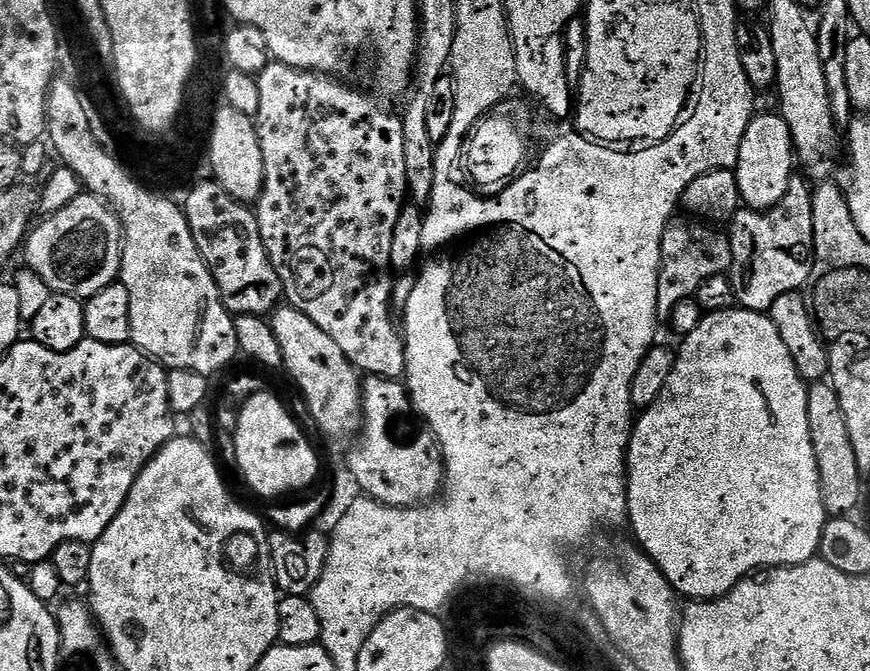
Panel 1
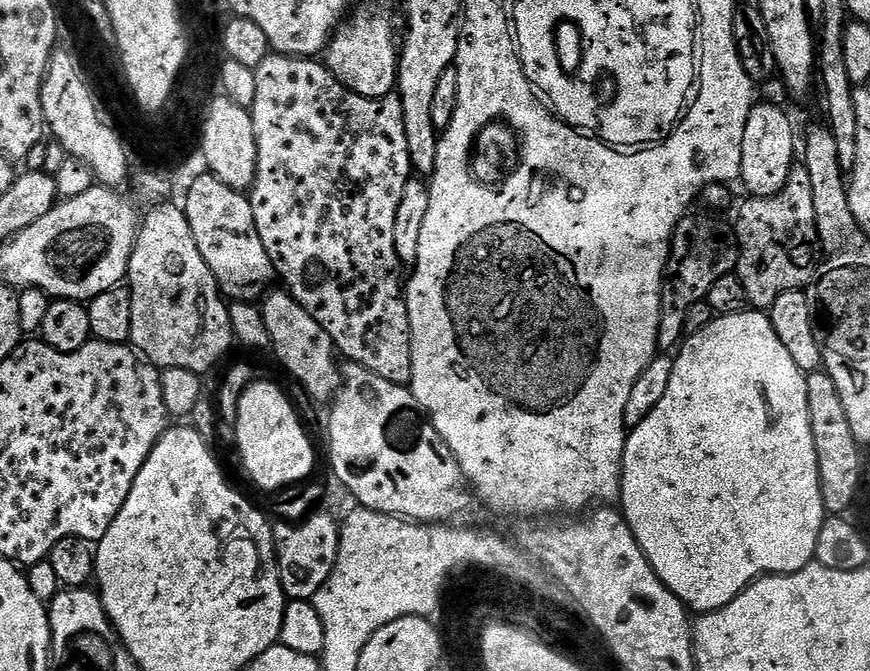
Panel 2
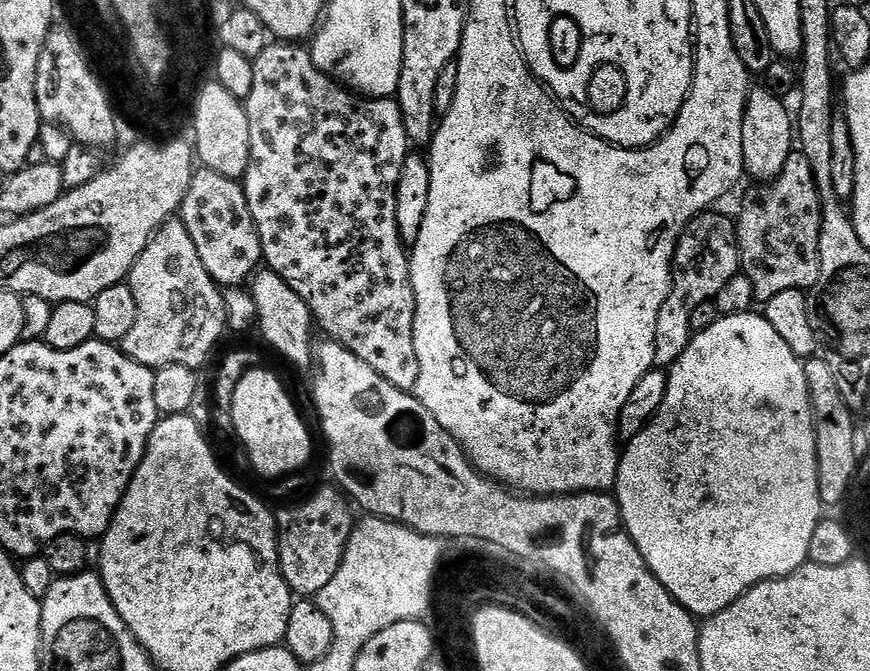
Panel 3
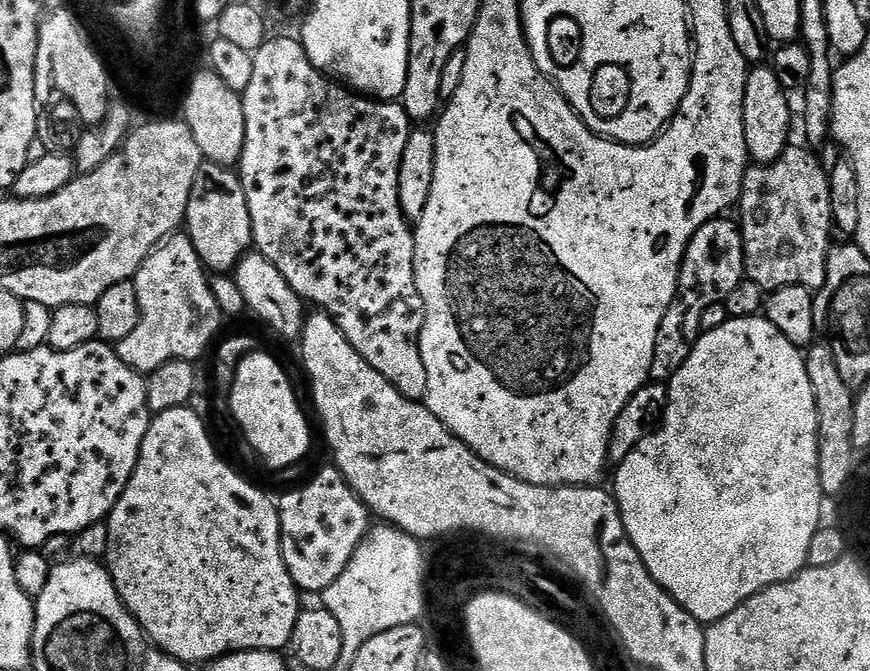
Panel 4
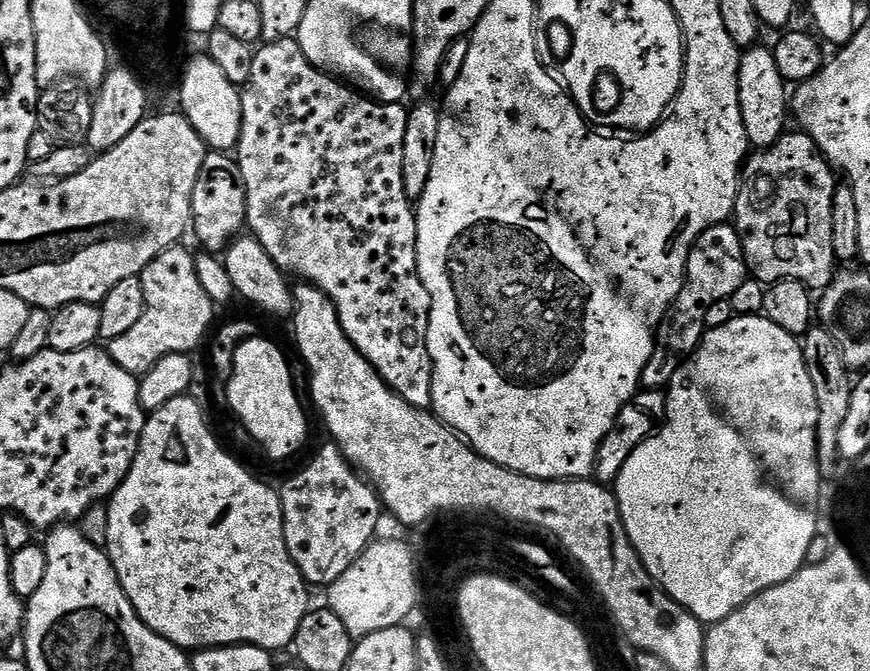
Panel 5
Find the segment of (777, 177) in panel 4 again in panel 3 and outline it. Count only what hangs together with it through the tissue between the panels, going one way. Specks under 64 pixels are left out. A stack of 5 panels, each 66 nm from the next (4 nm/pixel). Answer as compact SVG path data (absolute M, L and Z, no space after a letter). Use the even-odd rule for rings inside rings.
M793 150L790 158L786 158L786 166L782 166L782 174L778 178L752 187L756 188L749 190L748 197L744 200L744 209L741 210L740 216L738 215L736 220L736 237L740 247L740 267L743 275L748 276L754 286L757 301L767 302L770 298L774 298L774 294L782 294L782 290L794 290L795 288L801 290L815 289L820 283L820 195L816 189L816 179L810 162L804 157L803 152Z

